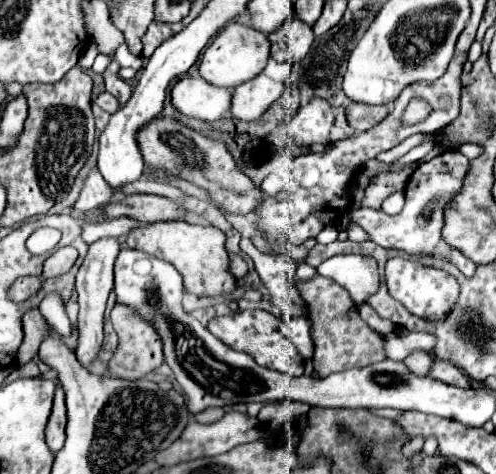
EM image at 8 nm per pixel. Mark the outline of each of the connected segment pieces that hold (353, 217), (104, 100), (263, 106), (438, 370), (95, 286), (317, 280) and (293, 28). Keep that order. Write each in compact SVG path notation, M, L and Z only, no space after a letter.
M447 150L435 156L433 160L421 162L417 166L405 188L405 208L397 216L387 216L385 212L369 210L369 208L359 208L359 210L349 210L349 222L359 224L365 232L369 232L371 240L383 248L395 248L411 256L431 256L435 260L451 262L467 278L471 278L477 266L471 260L467 260L459 250L449 248L441 238L443 208L447 206L447 200L451 200L451 196L455 196L455 192L461 188L467 168L469 168L469 160L465 156L459 156L457 150Z
M109 92L99 94L97 100L95 100L95 104L99 104L99 106L101 106L105 112L109 112L109 114L113 114L113 112L119 110L119 100L117 100L115 96L111 96Z
M259 74L249 82L243 82L233 92L231 114L239 120L257 120L285 90L285 82L271 80L267 74Z
M435 360L435 364L431 366L431 378L457 386L457 388L463 388L463 390L471 388L469 378L459 368L455 368L451 362L445 362L445 360Z
M101 238L89 246L89 252L77 272L75 290L79 294L79 322L77 322L77 360L83 368L89 368L93 360L99 356L103 346L103 312L109 292L113 290L113 264L121 250L121 244L117 238Z
M317 274L315 278L303 284L295 284L295 288L299 290L301 298L307 304L307 312L311 320L311 334L315 342L313 366L319 377L324 378L333 372L343 372L349 368L363 368L385 358L383 336L373 332L359 318L357 308L343 286L339 286L335 280L329 280Z
M291 16L279 30L269 34L271 42L271 58L277 62L299 62L303 56L307 56L311 44L313 44L313 28L299 20L297 16Z

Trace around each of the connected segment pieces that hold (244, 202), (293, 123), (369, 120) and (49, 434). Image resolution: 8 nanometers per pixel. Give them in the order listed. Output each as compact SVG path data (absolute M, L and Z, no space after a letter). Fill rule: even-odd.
M157 116L151 122L147 122L137 132L137 142L147 166L163 168L171 174L181 176L183 180L189 180L195 186L209 190L213 202L221 210L231 214L247 214L257 208L261 196L259 188L241 170L237 170L235 160L223 142L203 136L187 124L167 116Z
M315 96L309 104L297 110L297 114L287 124L287 130L297 146L329 144L329 130L333 120L335 114L329 102Z
M357 102L347 104L347 120L357 134L379 124L379 120L387 116L387 112L389 112L387 106L369 106L369 104L357 104Z
M57 388L55 390L55 402L53 402L53 412L49 418L49 424L45 428L45 438L47 438L47 446L51 448L51 452L59 452L63 448L65 442L65 396L63 390Z

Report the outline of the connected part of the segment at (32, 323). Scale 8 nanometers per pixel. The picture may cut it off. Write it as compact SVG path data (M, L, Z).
M37 308L27 310L27 312L23 314L23 332L25 332L25 338L23 338L23 344L21 344L19 354L17 354L17 364L19 364L19 366L27 364L27 362L37 354L39 344L41 344L43 338L47 336L45 318L41 316L41 312L39 312Z

